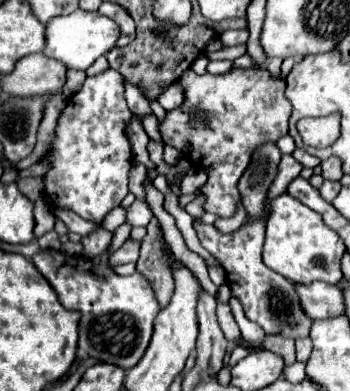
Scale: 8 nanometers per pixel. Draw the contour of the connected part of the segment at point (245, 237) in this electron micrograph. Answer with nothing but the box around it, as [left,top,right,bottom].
[192,154,314,340]

